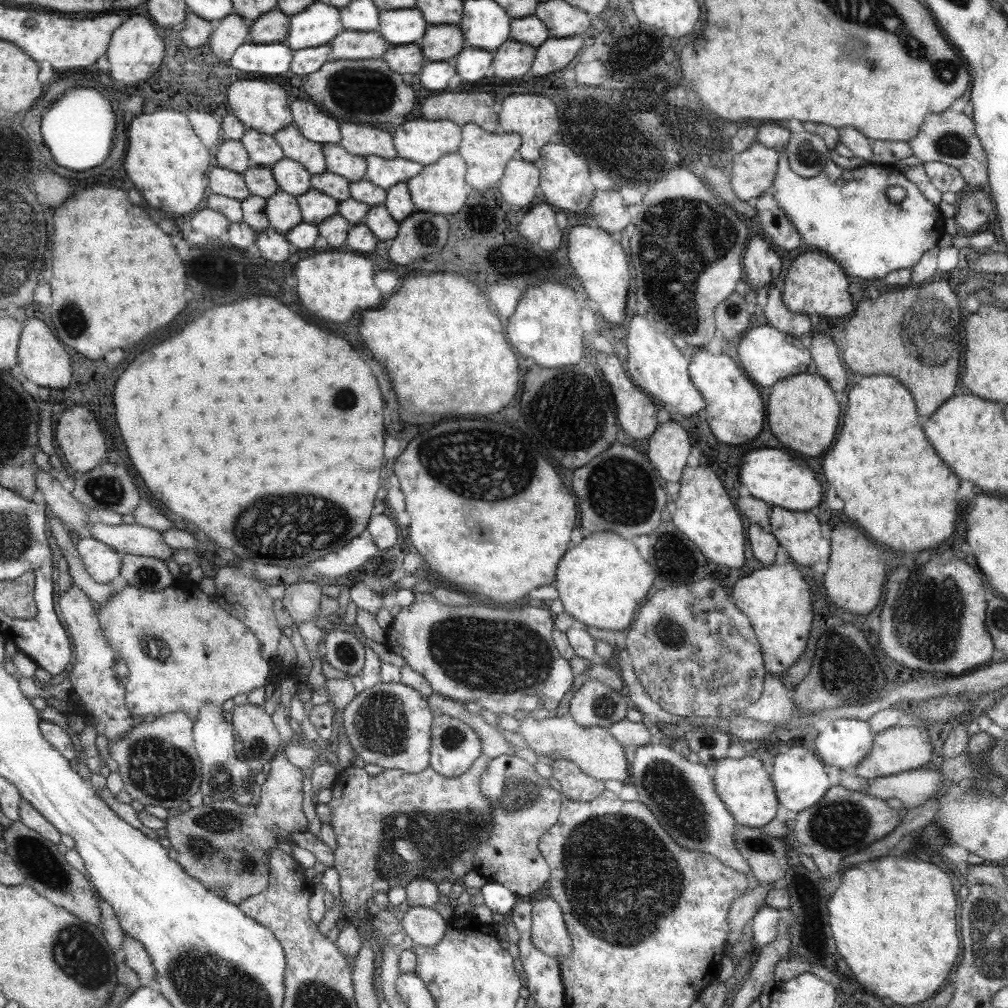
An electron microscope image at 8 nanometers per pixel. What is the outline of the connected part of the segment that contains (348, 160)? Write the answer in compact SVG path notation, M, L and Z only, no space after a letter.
M323 144L323 152L328 167L326 170L346 178L348 182L358 182L368 174L366 157L356 156L339 144Z

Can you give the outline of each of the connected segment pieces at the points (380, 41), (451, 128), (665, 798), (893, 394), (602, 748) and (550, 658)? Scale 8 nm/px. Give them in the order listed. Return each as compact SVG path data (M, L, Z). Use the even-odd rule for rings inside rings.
M344 30L331 43L332 51L328 62L332 60L364 60L364 58L383 58L388 50L389 41L379 32L358 32Z
M404 120L394 134L398 157L418 161L424 166L458 152L462 139L462 126L453 120Z
M644 745L636 747L634 760L630 764L630 778L636 787L636 800L649 805L654 816L661 821L662 828L678 840L684 848L694 848L722 861L722 864L751 876L749 861L737 846L738 822L717 792L717 784L706 772L707 765L700 762L690 764L672 746Z
M868 376L850 392L850 410L846 410L846 424L838 436L838 444L824 460L824 474L836 488L838 498L846 502L844 514L856 520L874 540L892 546L902 552L922 552L936 548L942 540L948 540L954 532L958 518L956 490L960 486L958 476L942 462L922 432L920 418L916 414L913 394L910 394L897 377Z
M569 713L554 718L548 717L545 720L535 720L532 716L527 715L524 720L519 722L517 733L523 736L528 743L528 748L534 750L536 754L544 754L554 761L570 760L570 762L578 764L578 768L581 768L583 773L596 780L626 782L628 764L626 764L624 748L622 748L621 741L608 730L578 725Z
M428 593L415 594L414 602L402 608L393 618L386 629L385 646L400 655L412 670L421 674L430 683L436 694L452 699L462 704L476 702L483 709L498 716L513 716L522 710L522 698L534 700L534 708L528 706L527 711L546 708L555 710L564 698L564 694L572 686L572 670L568 660L560 656L557 646L554 646L554 620L548 610L542 609L539 604L510 606L512 610L494 610L486 606L454 606L441 604L437 598Z

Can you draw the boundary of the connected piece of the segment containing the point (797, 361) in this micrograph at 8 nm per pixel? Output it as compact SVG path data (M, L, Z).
M759 325L751 328L739 340L738 356L740 356L740 364L746 369L749 376L752 377L757 384L762 384L764 388L772 386L778 380L788 379L794 374L806 372L808 364L812 362L808 348L804 348L804 344L800 342L800 338L792 338L789 333L784 333L780 329L774 328L772 325Z

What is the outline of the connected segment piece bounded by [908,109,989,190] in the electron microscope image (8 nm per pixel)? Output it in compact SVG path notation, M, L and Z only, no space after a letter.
M954 110L938 114L926 115L921 133L910 139L908 144L912 148L913 156L920 159L922 163L942 162L952 166L962 173L967 184L967 189L974 186L982 186L989 179L989 162L986 162L986 153L982 150L981 140L978 140L976 124L966 114L958 114Z

